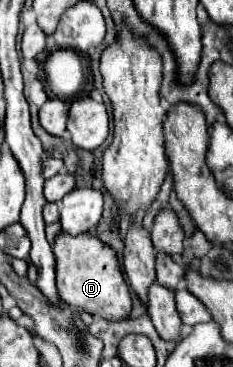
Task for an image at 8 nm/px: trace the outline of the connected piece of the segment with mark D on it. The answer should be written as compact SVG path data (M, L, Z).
M60 232L54 238L52 250L56 254L56 284L62 302L110 322L122 320L130 314L130 292L122 278L116 252L110 246L102 244L96 236L90 234L70 236L66 232Z

